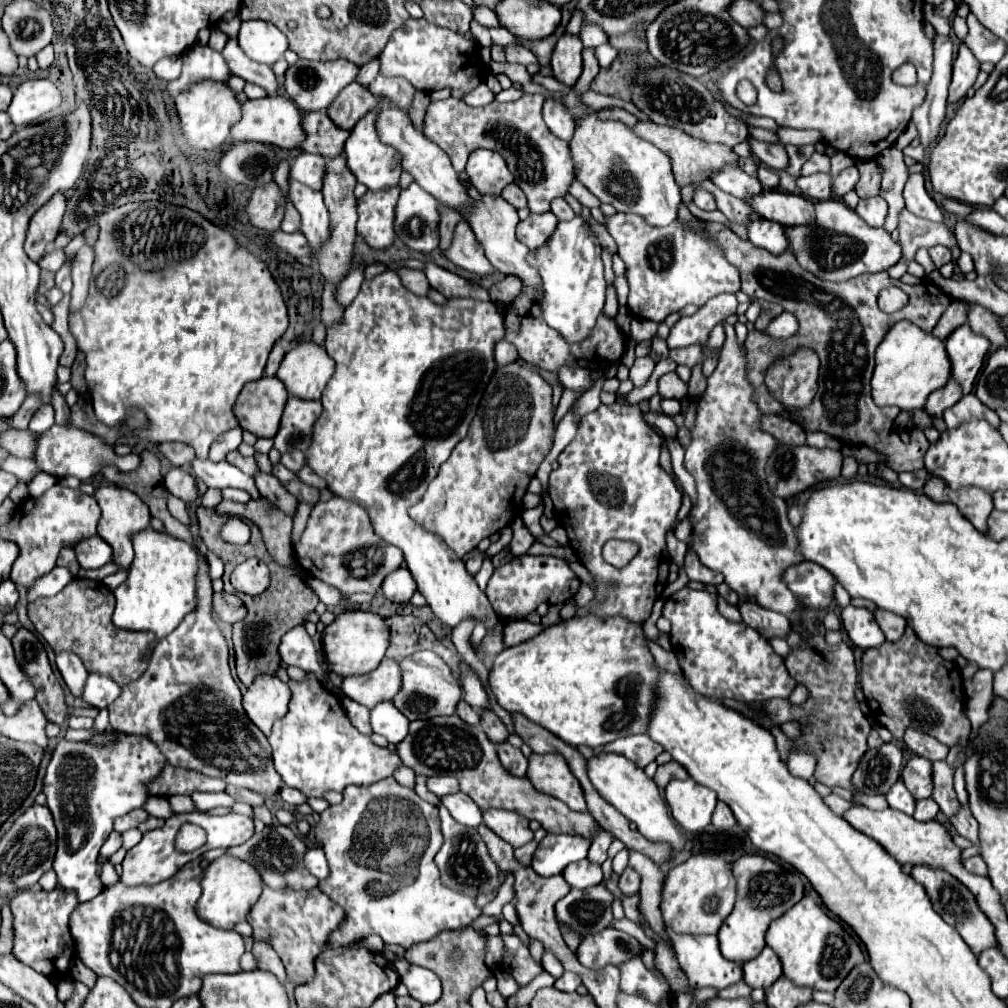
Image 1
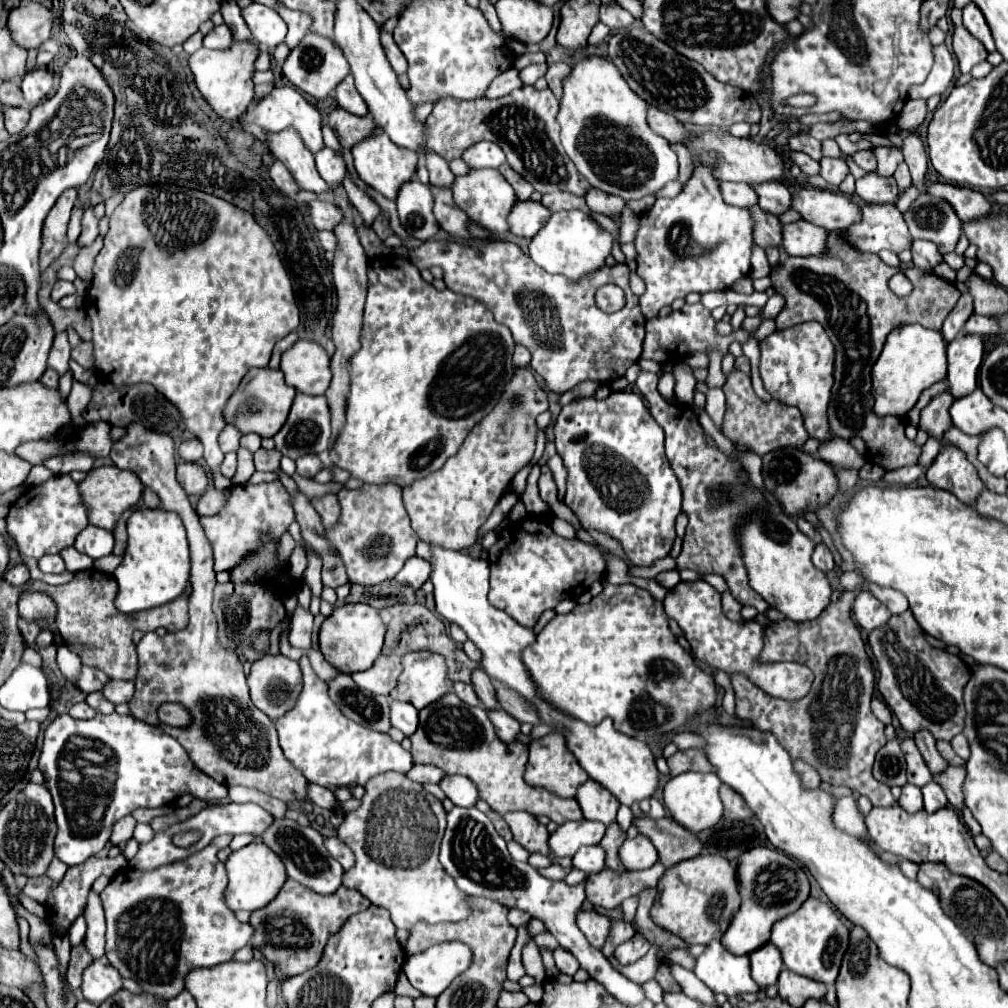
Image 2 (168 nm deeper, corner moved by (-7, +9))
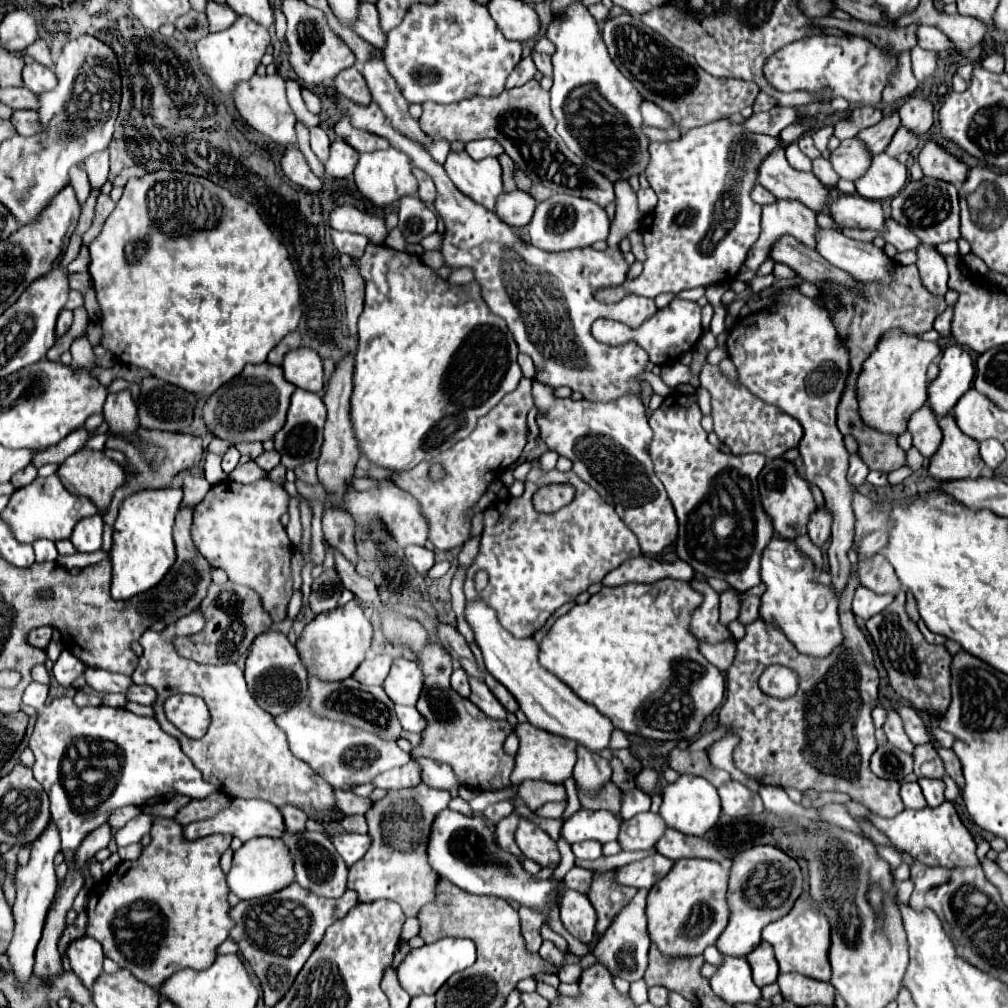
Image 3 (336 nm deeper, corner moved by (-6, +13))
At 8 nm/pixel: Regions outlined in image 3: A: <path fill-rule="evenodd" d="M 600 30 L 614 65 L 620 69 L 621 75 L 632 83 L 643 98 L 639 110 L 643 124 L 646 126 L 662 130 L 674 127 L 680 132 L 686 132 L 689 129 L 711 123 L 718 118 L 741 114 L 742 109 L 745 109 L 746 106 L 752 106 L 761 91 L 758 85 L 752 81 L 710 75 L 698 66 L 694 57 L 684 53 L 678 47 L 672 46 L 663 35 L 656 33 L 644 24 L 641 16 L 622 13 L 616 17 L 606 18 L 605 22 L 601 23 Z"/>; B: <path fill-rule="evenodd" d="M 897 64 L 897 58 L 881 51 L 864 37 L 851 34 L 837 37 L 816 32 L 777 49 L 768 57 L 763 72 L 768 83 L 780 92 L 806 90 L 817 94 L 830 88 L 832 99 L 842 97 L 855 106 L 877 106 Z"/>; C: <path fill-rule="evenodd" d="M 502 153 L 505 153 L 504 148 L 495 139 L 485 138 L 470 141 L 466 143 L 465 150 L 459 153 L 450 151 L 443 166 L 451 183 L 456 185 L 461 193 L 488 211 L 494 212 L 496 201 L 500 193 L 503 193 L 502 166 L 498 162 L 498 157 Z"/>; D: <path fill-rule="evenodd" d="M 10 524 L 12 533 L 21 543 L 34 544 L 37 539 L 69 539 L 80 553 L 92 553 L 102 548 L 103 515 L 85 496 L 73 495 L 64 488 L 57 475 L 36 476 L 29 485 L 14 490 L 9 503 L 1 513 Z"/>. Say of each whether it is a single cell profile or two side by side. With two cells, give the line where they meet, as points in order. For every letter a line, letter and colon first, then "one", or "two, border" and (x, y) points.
A: two, border (643, 100), (653, 102), (662, 109), (668, 115), (672, 126)
B: one
C: two, border (464, 150), (477, 159), (485, 156), (497, 158)
D: two, border (100, 513), (82, 518), (73, 527), (69, 538)

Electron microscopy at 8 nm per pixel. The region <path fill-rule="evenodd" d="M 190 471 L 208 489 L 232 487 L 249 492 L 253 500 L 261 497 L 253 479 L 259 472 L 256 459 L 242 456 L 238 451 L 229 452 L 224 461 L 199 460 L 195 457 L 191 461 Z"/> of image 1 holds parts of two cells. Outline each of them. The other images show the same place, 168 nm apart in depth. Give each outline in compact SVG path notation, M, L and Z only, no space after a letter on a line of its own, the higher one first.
M238 451L229 452L226 460L229 464L238 467L239 470L242 470L244 474L250 477L255 477L255 474L259 472L259 466L256 463L256 459L254 457L242 456Z
M195 457L191 461L190 471L208 489L221 490L232 487L249 492L253 500L258 500L261 497L253 477L244 474L238 467L229 464L226 459L224 461L213 461L209 459L199 460L198 457Z

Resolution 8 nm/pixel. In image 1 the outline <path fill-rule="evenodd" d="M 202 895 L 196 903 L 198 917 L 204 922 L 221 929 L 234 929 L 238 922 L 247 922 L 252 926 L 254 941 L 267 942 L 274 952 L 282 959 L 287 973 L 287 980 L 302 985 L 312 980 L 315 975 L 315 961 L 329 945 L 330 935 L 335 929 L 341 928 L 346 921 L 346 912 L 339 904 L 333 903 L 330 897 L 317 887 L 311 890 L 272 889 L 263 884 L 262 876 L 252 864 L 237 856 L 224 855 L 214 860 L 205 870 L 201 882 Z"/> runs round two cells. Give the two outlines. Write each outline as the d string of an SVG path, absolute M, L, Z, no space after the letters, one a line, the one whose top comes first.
M221 856L212 861L205 870L201 882L202 895L195 906L198 917L215 928L234 929L238 922L247 920L251 908L263 892L264 885L255 866L237 856Z
M263 886L254 907L247 916L254 941L267 942L282 959L287 980L302 985L315 975L315 961L329 945L330 935L346 921L346 912L317 887L311 890L272 889Z

